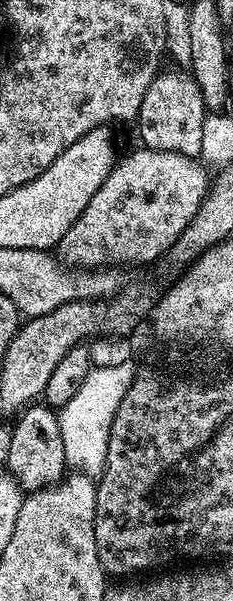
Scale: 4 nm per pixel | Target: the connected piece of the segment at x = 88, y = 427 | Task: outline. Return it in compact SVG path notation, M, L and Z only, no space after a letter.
M133 362L107 367L91 366L76 397L72 397L72 401L65 403L57 412L60 437L64 437L64 457L71 468L91 477L101 476L108 457L112 421L116 417L116 409L120 409L120 401L124 401L124 393L128 393L128 385L132 385L135 370Z

